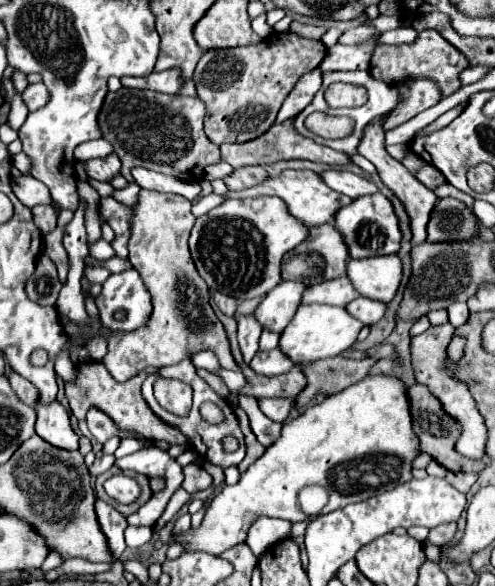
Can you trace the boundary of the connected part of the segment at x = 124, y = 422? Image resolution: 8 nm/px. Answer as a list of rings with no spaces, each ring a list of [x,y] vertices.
[[[84,361],[76,365],[76,379],[72,383],[66,383],[66,399],[70,403],[72,415],[82,421],[86,419],[88,409],[100,409],[102,413],[106,413],[120,429],[134,429],[136,433],[142,433],[146,439],[164,439],[172,445],[182,445],[184,449],[190,449],[190,441],[188,437],[184,437],[180,433],[180,429],[164,423],[160,417],[156,417],[152,413],[152,409],[148,409],[142,393],[140,393],[140,385],[146,379],[146,373],[152,373],[154,369],[144,369],[144,373],[134,375],[132,379],[118,383],[114,381],[114,377],[110,377],[110,373],[106,371],[106,367],[100,361]]]

